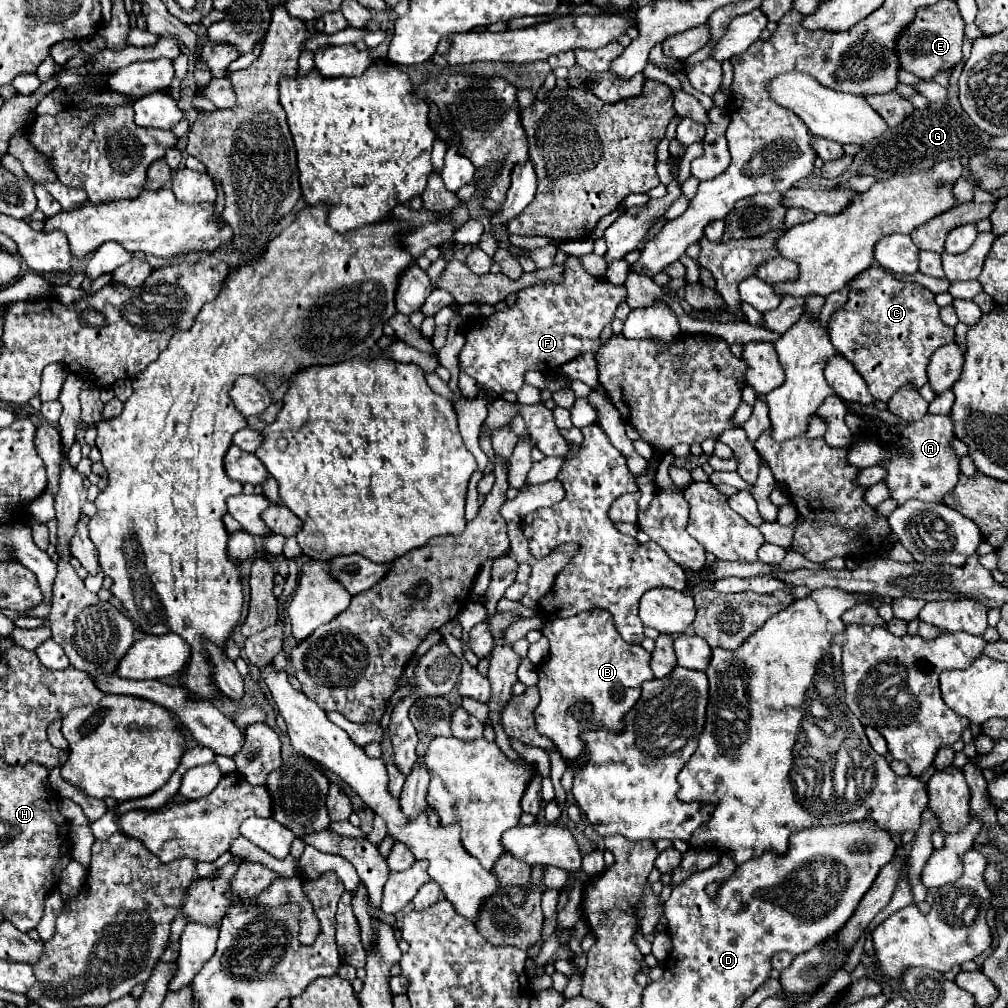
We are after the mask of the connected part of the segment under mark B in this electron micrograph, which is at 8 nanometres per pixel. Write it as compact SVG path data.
M600 609L584 611L568 619L552 619L544 625L542 633L550 641L550 653L546 661L536 667L540 689L540 703L534 709L536 731L548 737L566 761L572 761L572 757L580 755L582 751L582 741L578 739L580 733L600 727L610 727L616 731L622 729L622 719L638 701L642 683L654 679L654 673L650 669L650 653L644 651L640 645L624 643L620 633L616 633L612 615Z

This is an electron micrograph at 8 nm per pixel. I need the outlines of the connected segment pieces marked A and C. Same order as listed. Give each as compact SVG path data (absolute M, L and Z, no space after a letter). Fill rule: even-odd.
M924 415L920 421L912 421L906 427L898 423L880 421L880 427L874 429L874 439L890 457L880 463L886 477L884 483L890 489L890 499L902 505L910 499L920 499L928 503L942 503L944 495L956 487L960 475L960 457L956 455L952 441L954 421L950 415Z
M872 265L850 281L848 301L832 313L828 335L834 349L862 375L872 397L888 401L906 383L920 389L928 381L926 365L932 353L954 341L954 329L940 321L938 311L932 291Z

